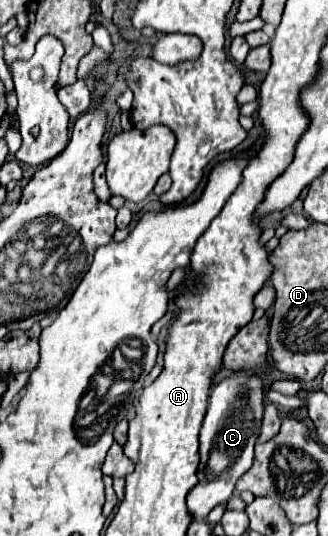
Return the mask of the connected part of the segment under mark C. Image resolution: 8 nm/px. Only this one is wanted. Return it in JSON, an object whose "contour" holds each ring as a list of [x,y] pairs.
{"contour":[[[239,370],[221,380],[209,398],[209,408],[201,428],[201,464],[199,464],[199,484],[189,492],[187,506],[195,520],[205,520],[207,514],[231,498],[233,486],[243,472],[253,464],[253,446],[259,438],[259,426],[263,420],[263,398],[265,384],[259,370]]]}

